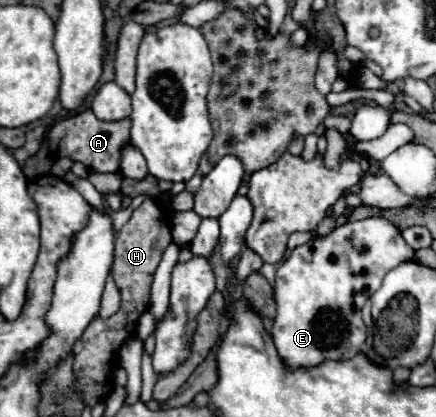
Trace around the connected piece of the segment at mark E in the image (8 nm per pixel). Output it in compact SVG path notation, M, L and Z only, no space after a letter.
M386 218L346 222L328 236L296 246L276 272L274 298L278 316L272 338L288 368L316 366L326 358L354 358L366 342L362 306L380 288L390 268L412 260L414 250Z

